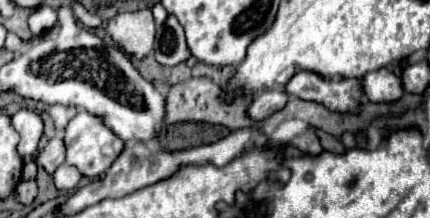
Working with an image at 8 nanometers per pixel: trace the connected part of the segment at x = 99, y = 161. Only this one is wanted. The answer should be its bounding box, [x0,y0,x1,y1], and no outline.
[64,111,124,177]

